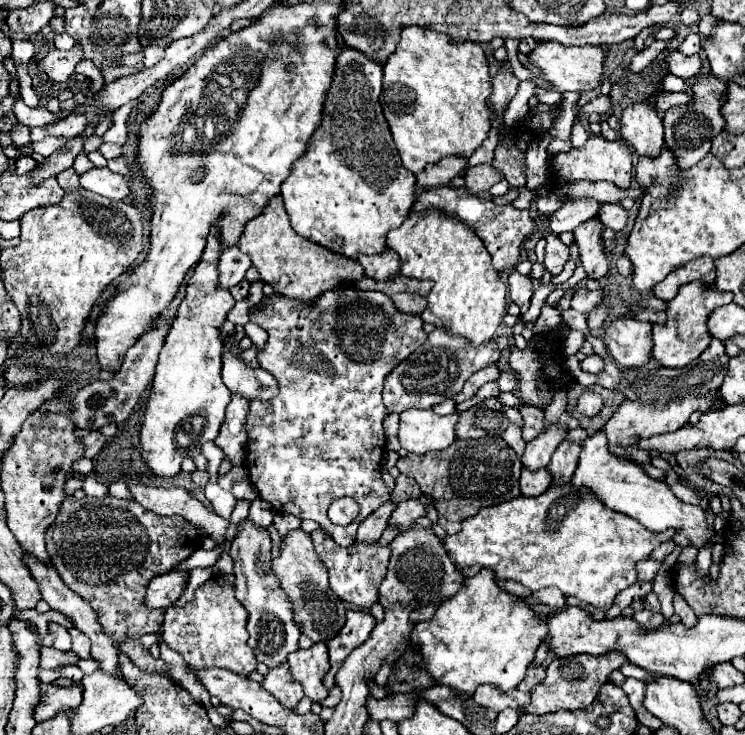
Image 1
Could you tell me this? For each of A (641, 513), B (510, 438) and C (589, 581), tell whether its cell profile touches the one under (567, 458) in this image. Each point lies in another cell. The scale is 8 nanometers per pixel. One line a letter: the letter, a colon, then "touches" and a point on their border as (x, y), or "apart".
A: touches (576, 463)
B: apart
C: touches (560, 486)

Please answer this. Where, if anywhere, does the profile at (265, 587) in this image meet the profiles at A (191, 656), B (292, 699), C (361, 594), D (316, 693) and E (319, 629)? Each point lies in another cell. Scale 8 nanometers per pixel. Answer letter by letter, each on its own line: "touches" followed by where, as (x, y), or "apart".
A: touches (246, 616)
B: touches (277, 665)
C: apart
D: touches (290, 653)
E: touches (286, 596)

